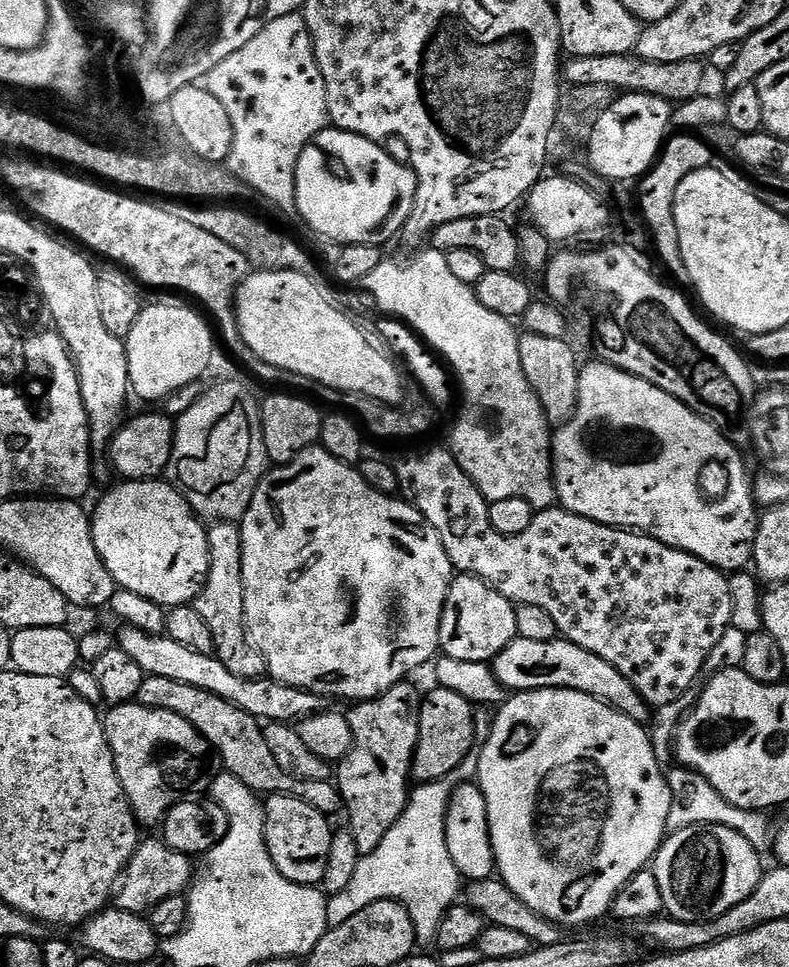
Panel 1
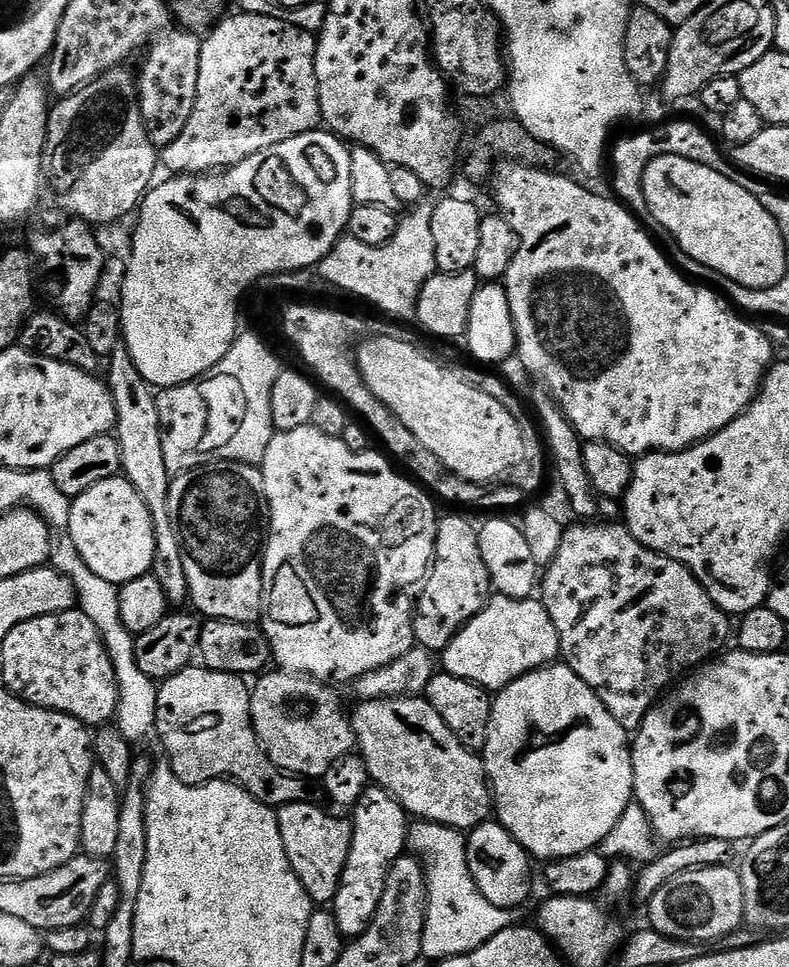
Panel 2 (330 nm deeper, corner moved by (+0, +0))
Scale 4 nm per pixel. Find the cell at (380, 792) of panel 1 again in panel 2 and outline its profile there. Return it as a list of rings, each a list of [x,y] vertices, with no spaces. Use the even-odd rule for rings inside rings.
[[[369,786],[362,794],[362,798],[358,798],[356,807],[351,809],[350,823],[352,825],[350,854],[346,858],[346,866],[342,870],[338,894],[330,905],[332,917],[338,922],[338,930],[345,938],[361,936],[370,926],[370,922],[378,910],[378,902],[382,902],[382,890],[386,890],[386,874],[390,870],[390,866],[394,866],[394,862],[400,856],[405,855],[408,846],[410,817],[404,811],[403,806],[385,788]]]

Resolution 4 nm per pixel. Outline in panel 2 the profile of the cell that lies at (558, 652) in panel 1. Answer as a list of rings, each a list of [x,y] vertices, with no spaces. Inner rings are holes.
[[[496,594],[489,599],[488,605],[444,647],[442,668],[451,676],[457,676],[466,682],[474,682],[479,688],[496,694],[500,689],[512,684],[519,676],[548,667],[559,656],[560,635],[539,599],[515,600]]]

